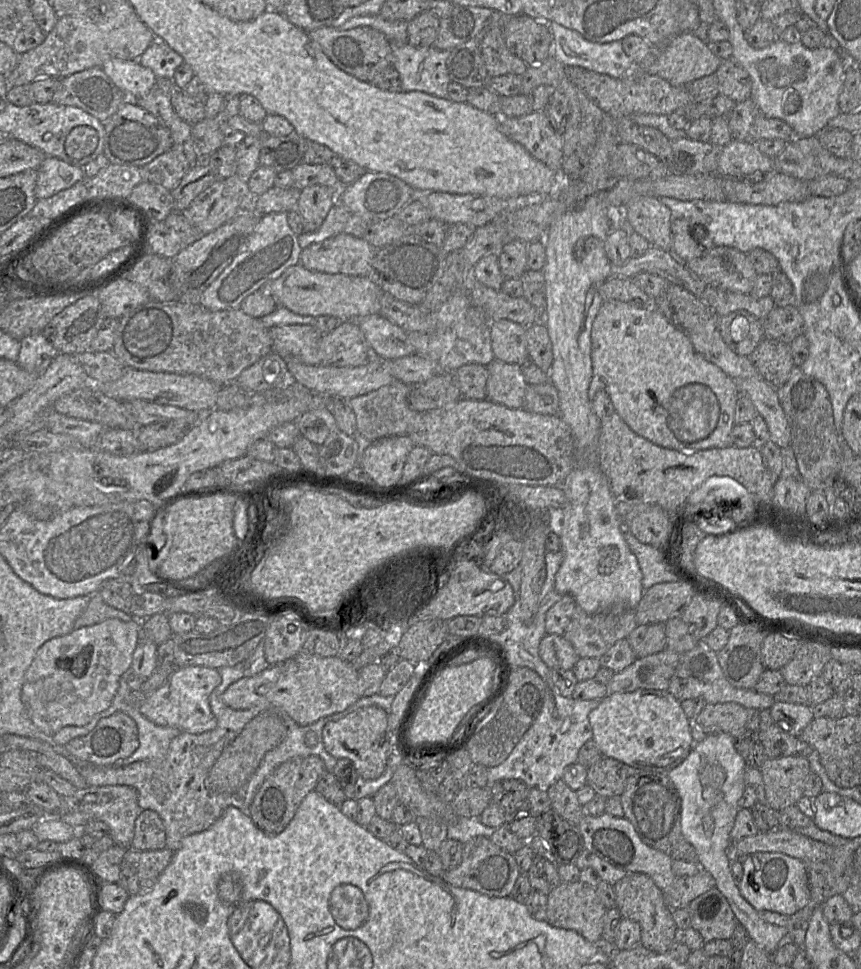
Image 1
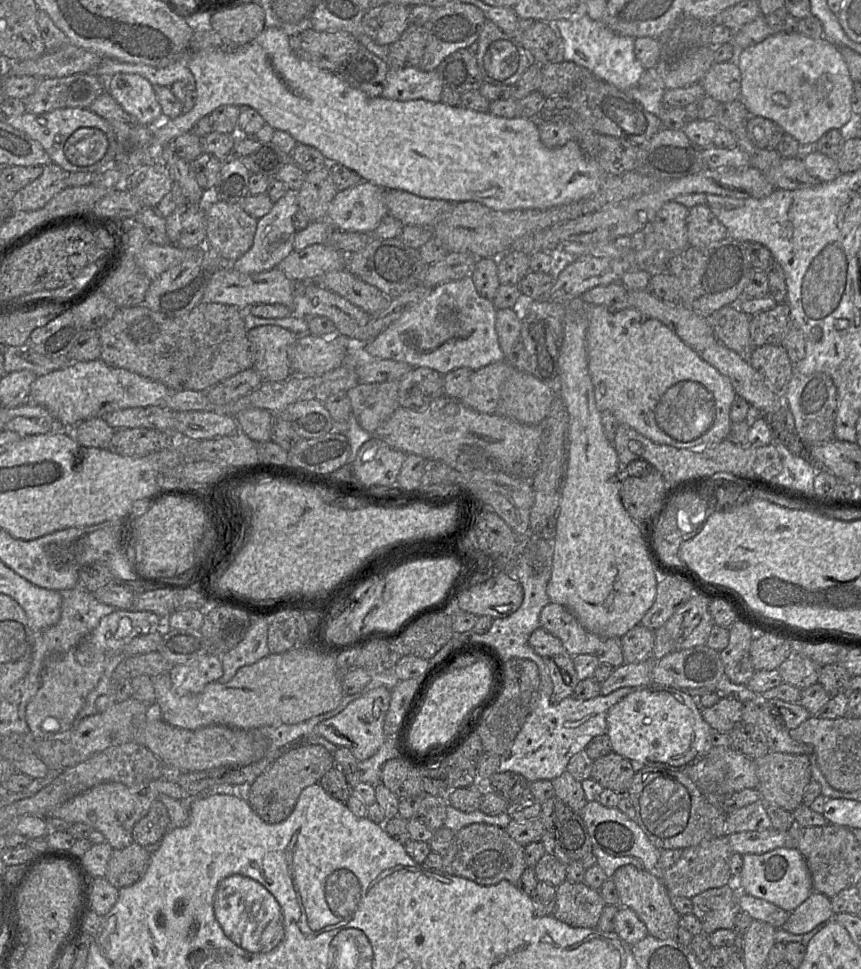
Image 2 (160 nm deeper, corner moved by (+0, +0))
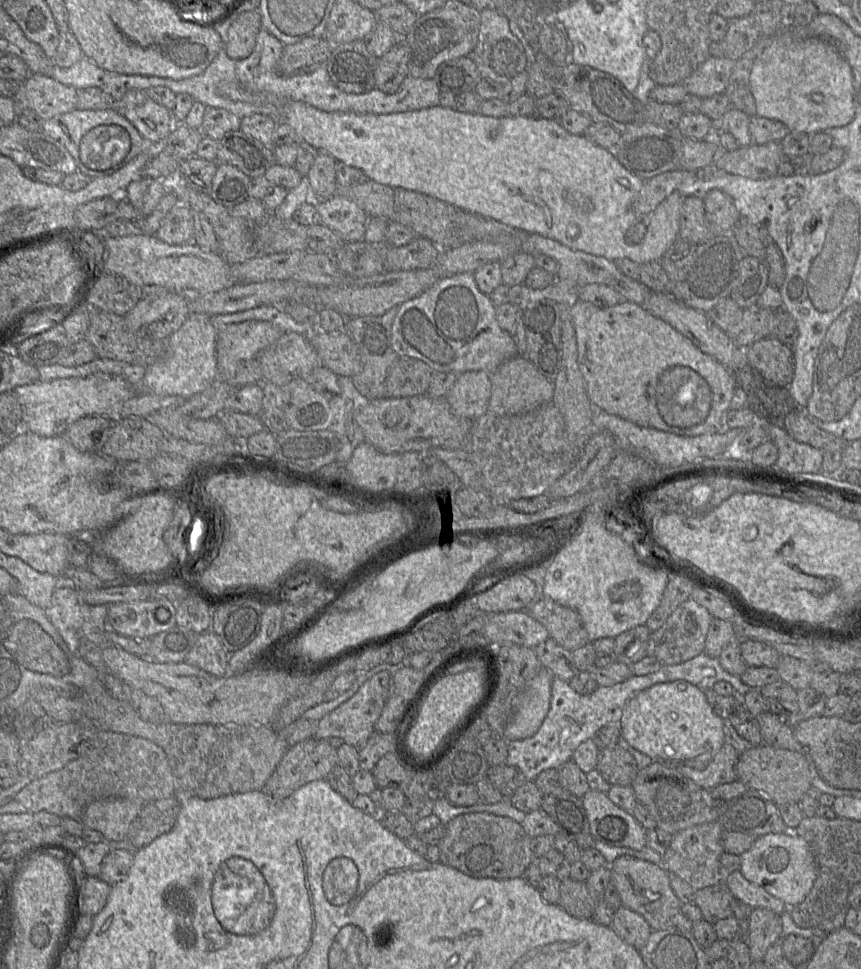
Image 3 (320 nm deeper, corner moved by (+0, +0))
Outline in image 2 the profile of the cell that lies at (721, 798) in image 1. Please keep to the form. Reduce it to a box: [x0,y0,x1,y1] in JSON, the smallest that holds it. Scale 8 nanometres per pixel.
[781,892,833,934]

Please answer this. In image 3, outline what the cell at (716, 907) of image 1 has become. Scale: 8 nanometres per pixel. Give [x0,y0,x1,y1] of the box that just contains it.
[694,883,732,924]

